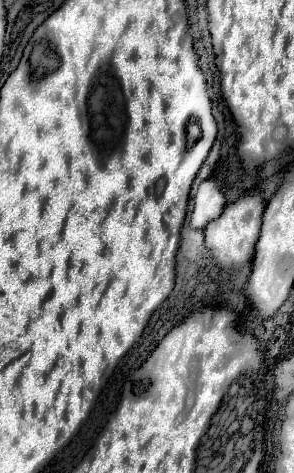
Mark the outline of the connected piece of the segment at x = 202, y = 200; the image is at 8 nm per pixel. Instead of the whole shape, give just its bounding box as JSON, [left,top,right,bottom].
[190,178,226,230]

